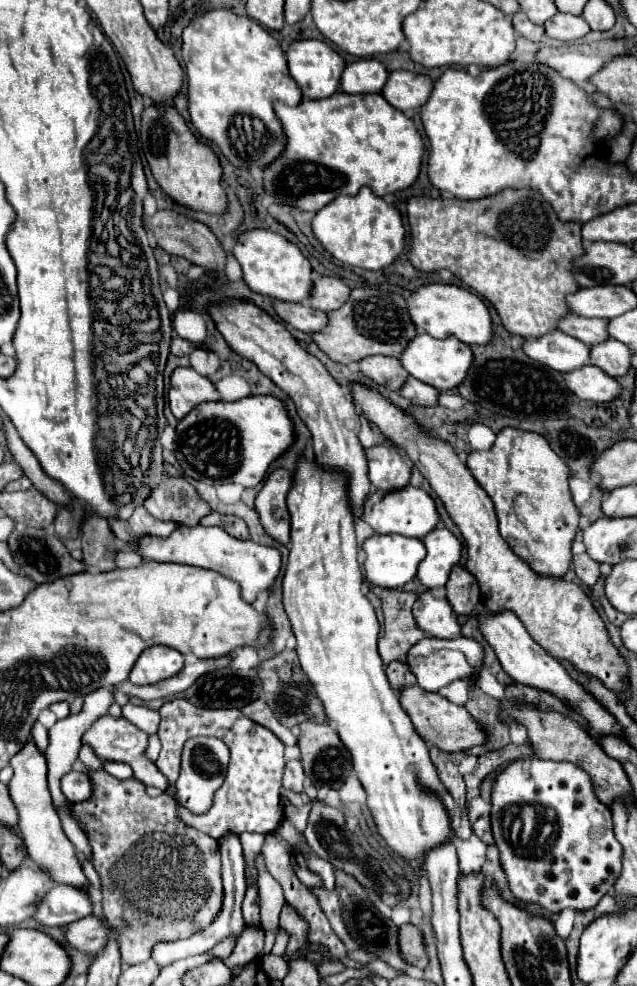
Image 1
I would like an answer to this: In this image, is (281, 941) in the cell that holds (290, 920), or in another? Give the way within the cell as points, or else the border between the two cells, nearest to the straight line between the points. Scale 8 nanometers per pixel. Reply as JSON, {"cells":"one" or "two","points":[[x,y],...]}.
{"cells":"two","points":[[279,926],[282,927],[282,929],[285,929],[288,933]]}

